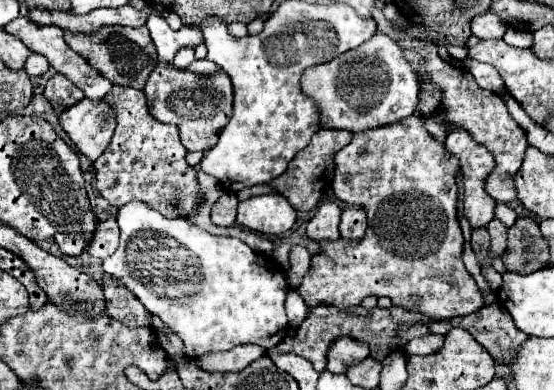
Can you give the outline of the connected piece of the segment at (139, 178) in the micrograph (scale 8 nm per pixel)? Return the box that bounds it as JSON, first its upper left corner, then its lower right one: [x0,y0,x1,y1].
[94,85,202,219]

